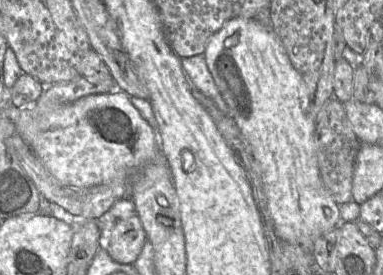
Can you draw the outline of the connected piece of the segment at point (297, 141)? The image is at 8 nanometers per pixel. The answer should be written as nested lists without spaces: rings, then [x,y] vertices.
[[[257,18],[228,20],[208,41],[204,58],[226,105],[251,147],[249,163],[242,166],[265,227],[271,227],[283,243],[303,247],[313,253],[314,243],[324,232],[341,223],[339,205],[322,182],[314,140],[315,120],[308,88],[291,63],[287,51],[271,25]]]

